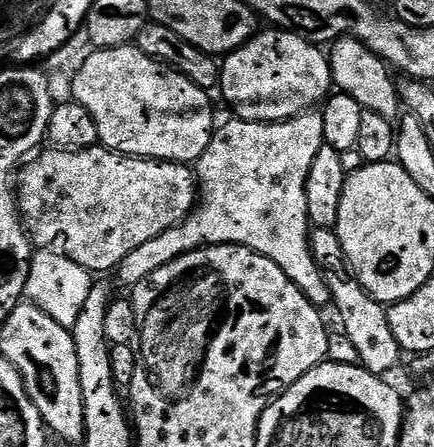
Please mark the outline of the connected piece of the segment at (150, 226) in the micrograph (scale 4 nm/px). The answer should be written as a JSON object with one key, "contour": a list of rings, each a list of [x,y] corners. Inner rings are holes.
{"contour":[[[96,145],[84,151],[46,150],[38,152],[39,159],[32,158],[30,161],[24,162],[17,175],[17,202],[23,226],[26,227],[32,244],[38,250],[61,253],[65,257],[69,257],[69,261],[77,261],[77,265],[81,265],[89,272],[114,272],[123,259],[129,257],[129,253],[133,253],[133,249],[137,249],[137,245],[145,245],[145,241],[153,241],[153,237],[165,233],[170,227],[176,227],[197,206],[197,175],[190,166],[181,163],[164,163],[158,159],[136,159],[133,155],[121,155],[118,151],[109,151],[102,145]]]}

